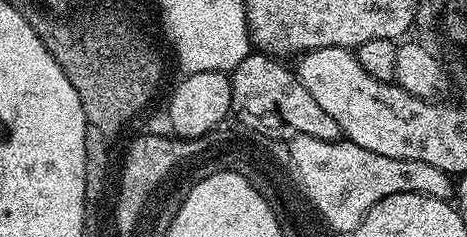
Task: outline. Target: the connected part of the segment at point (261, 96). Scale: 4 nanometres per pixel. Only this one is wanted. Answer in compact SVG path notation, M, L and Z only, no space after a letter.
M250 52L234 70L229 83L233 97L232 113L236 121L250 131L265 130L268 134L321 135L326 140L338 141L342 137L341 126L331 120L328 112L319 108L315 96L307 92L300 78L284 61L260 52Z

